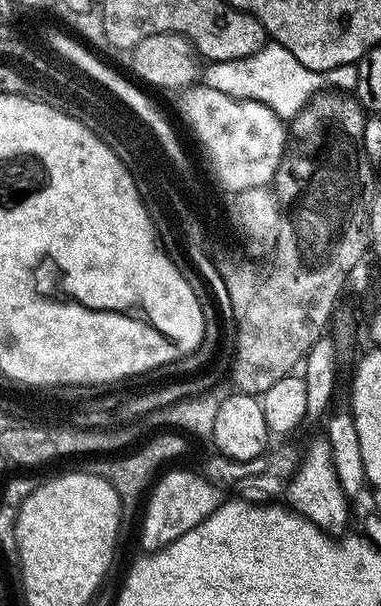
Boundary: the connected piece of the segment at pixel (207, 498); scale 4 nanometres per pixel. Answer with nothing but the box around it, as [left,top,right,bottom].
[141,469,223,552]

